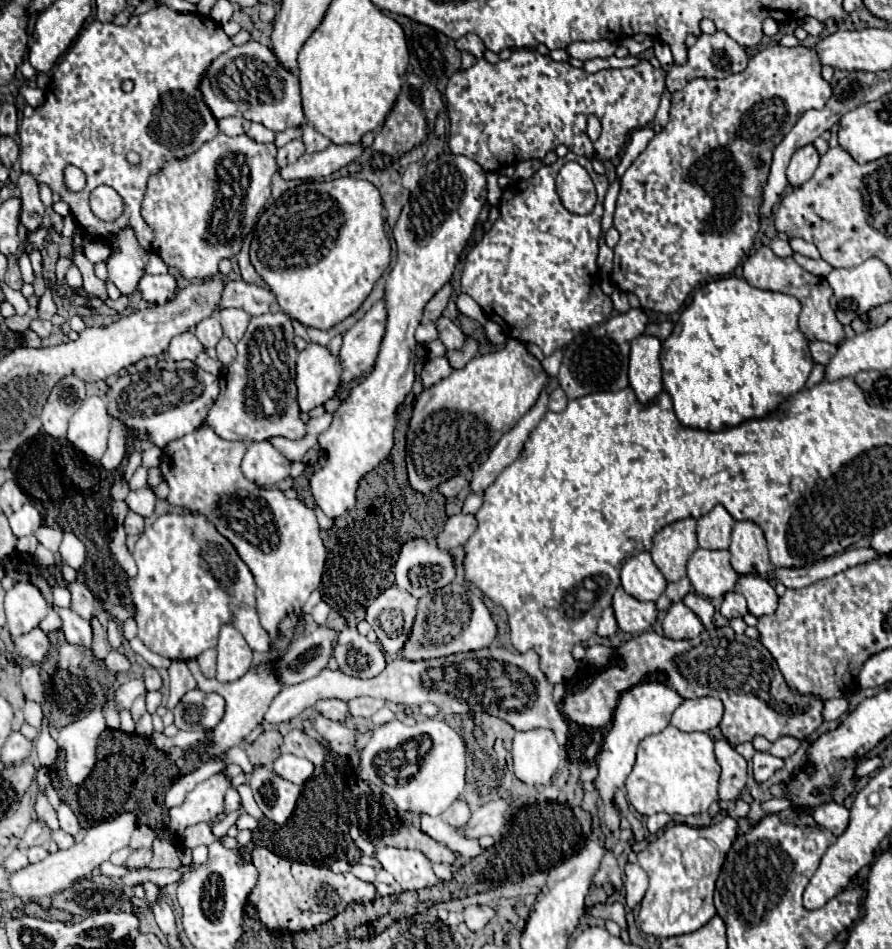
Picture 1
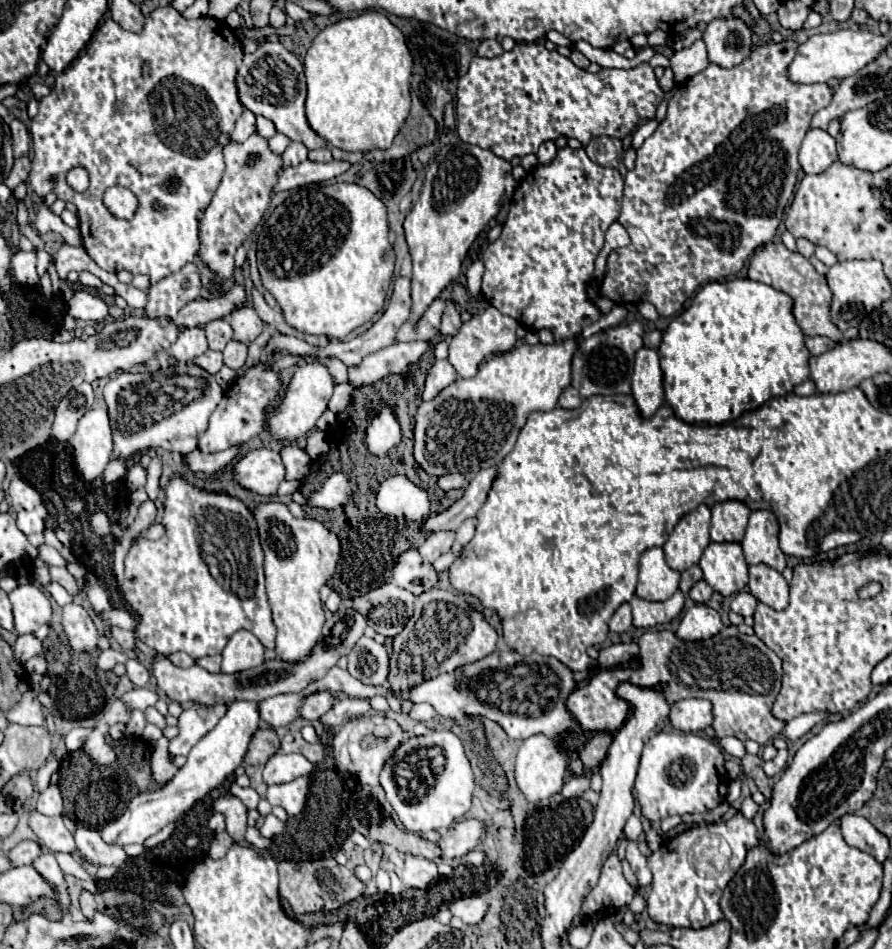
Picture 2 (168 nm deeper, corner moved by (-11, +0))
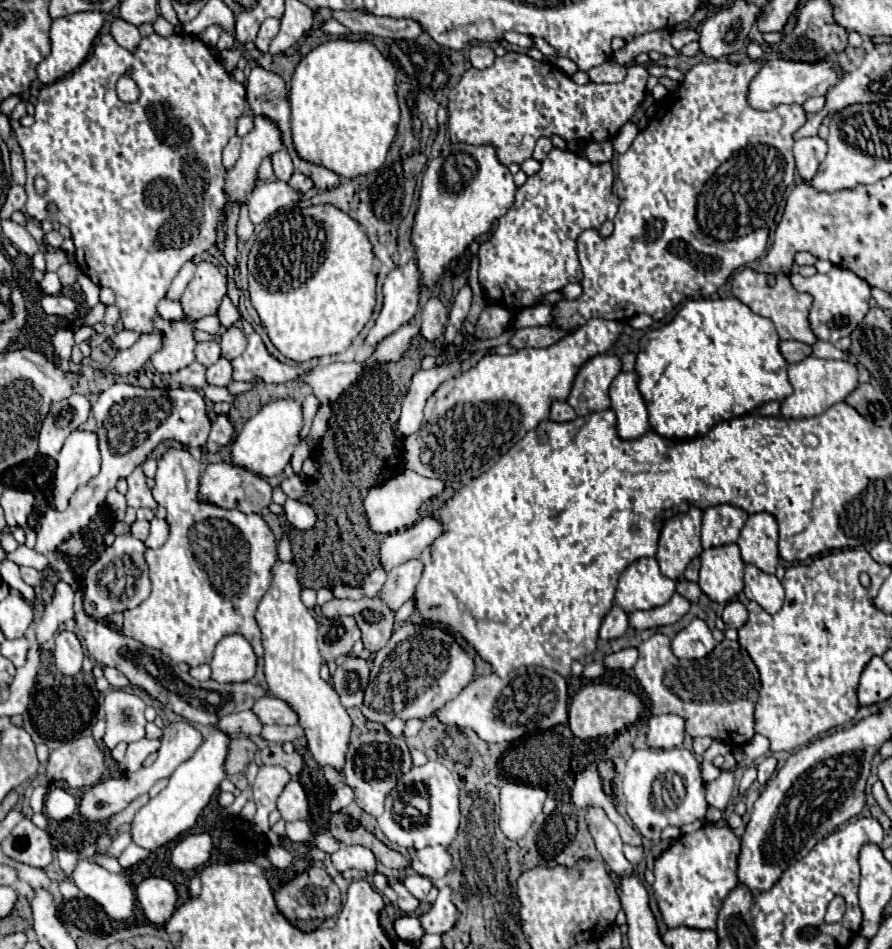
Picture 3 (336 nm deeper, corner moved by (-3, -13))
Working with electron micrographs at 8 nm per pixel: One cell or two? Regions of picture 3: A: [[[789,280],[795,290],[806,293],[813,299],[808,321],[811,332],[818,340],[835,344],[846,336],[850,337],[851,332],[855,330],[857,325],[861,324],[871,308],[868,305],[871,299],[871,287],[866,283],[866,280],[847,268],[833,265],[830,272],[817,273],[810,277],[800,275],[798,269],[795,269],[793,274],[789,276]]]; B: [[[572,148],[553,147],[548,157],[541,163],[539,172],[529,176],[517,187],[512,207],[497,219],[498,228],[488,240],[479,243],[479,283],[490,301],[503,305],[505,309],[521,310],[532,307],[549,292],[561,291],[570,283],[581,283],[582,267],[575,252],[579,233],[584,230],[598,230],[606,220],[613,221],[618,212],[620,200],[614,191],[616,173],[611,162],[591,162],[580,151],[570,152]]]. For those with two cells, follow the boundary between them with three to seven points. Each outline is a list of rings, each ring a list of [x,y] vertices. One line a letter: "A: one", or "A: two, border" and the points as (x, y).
A: one
B: one

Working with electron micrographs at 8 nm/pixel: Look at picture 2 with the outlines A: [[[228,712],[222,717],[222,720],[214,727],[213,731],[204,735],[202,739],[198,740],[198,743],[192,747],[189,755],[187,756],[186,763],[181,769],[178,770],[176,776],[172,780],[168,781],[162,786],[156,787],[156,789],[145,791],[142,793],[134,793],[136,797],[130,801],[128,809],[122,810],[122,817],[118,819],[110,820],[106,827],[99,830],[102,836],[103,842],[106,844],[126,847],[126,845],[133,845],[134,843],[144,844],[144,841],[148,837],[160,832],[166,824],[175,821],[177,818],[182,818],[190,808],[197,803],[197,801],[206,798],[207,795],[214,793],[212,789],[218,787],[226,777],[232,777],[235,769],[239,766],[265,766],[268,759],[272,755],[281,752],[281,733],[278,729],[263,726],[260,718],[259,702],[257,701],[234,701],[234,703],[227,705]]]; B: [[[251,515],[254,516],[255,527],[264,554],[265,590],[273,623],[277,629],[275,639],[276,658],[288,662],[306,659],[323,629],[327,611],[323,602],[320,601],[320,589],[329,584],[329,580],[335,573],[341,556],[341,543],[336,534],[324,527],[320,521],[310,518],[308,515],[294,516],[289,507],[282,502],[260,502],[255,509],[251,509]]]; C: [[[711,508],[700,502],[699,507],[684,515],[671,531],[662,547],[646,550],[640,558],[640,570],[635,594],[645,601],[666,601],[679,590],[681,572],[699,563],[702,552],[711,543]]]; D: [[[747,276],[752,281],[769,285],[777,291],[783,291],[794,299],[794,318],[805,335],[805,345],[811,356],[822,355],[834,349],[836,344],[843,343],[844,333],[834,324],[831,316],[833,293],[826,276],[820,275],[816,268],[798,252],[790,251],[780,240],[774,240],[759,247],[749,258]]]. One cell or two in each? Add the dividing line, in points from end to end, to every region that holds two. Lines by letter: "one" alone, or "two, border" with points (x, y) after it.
A: two, border (262, 725), (249, 741), (242, 761), (244, 764)
B: one
C: two, border (661, 547), (665, 561), (672, 568), (680, 572)
D: two, border (805, 336), (827, 336), (837, 343)

